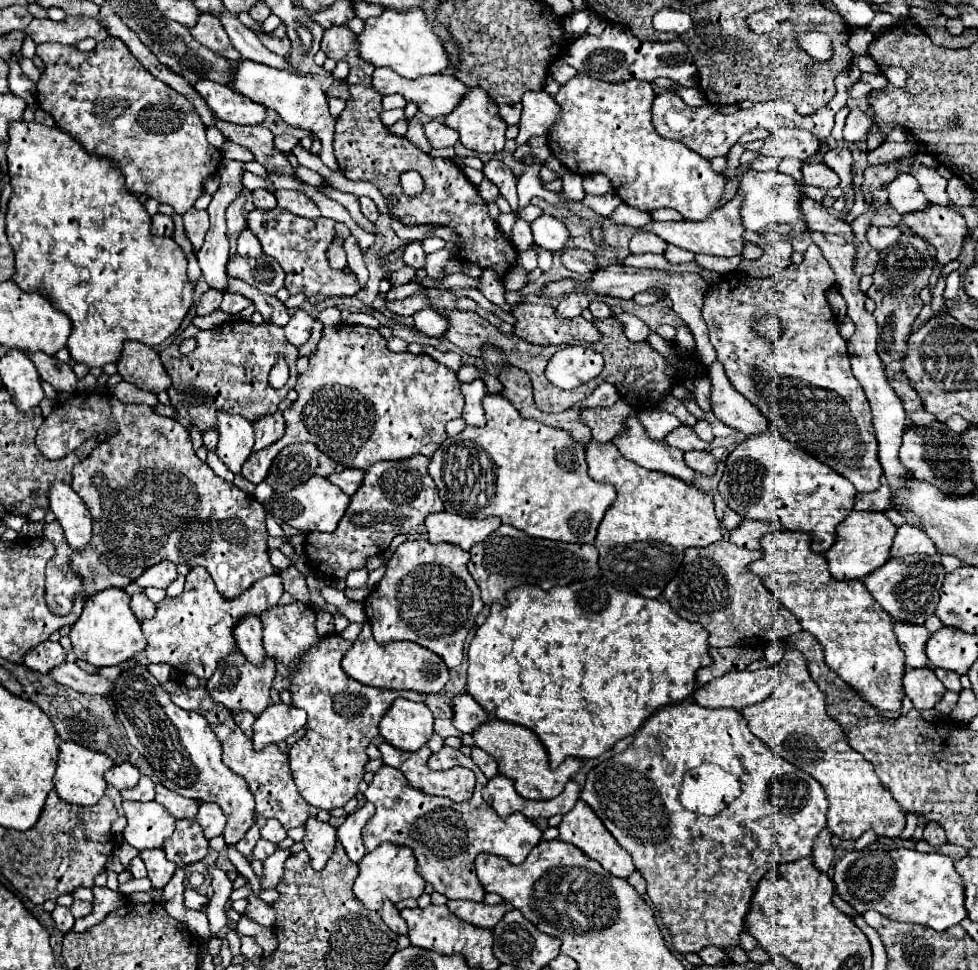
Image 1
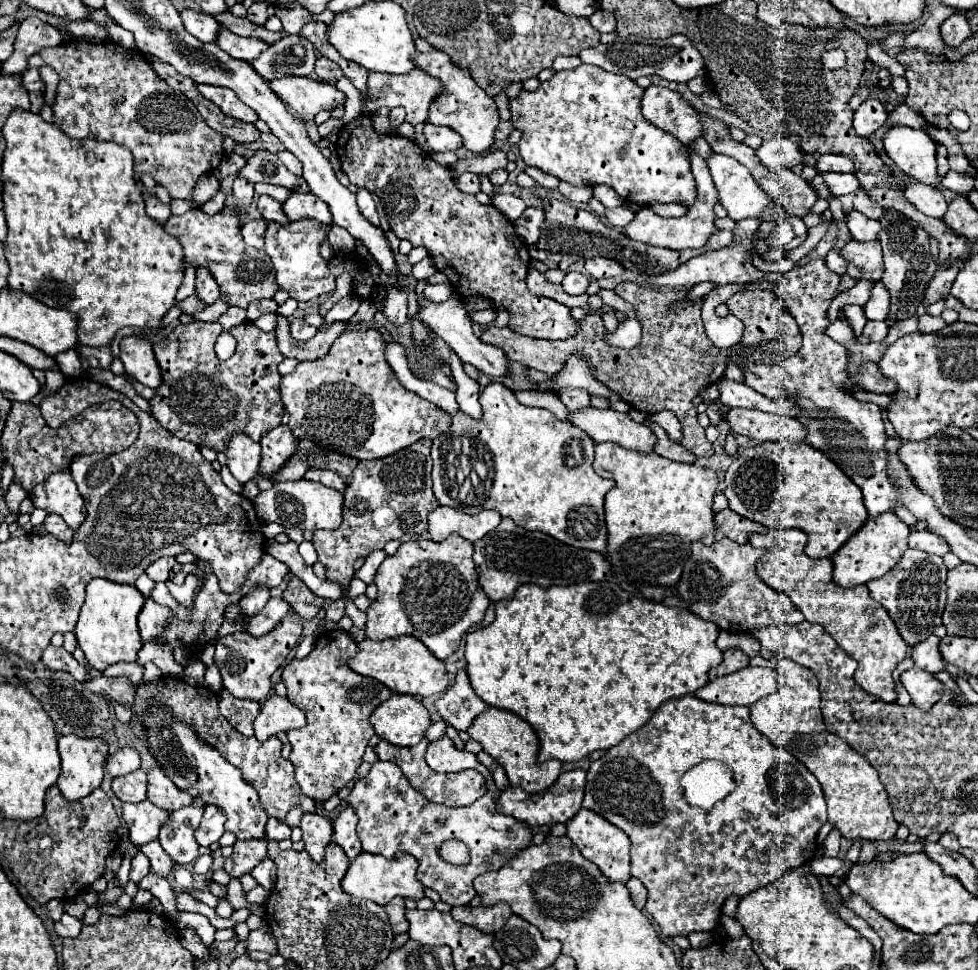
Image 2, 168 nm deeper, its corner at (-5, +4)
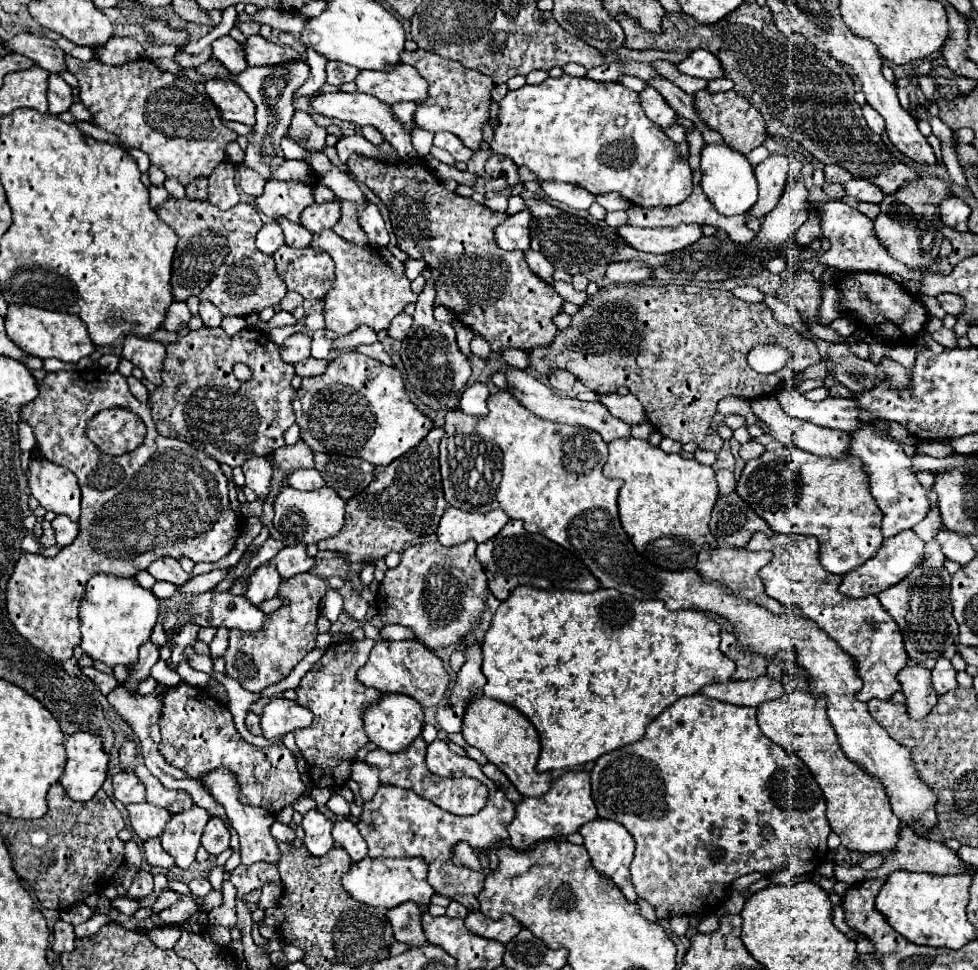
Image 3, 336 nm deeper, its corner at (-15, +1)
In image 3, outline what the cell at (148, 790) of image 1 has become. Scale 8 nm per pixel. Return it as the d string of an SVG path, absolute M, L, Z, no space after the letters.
M119 772L113 776L115 798L123 804L145 802L145 784L133 772Z

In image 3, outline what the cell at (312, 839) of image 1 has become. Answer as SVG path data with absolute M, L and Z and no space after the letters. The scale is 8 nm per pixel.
M311 810L303 816L303 830L305 830L305 846L313 856L325 856L333 848L333 822L321 814L319 810Z

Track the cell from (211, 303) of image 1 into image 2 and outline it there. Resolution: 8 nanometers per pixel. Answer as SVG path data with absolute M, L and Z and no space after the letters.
M195 295L187 297L185 301L175 301L175 307L179 307L179 309L181 309L183 313L187 313L187 315L193 315L193 313L205 309L205 305L203 305Z

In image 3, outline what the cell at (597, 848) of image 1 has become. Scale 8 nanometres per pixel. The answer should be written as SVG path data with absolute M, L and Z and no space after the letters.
M595 818L595 820L587 822L585 826L581 826L579 834L585 838L585 848L587 848L589 856L591 856L591 862L593 862L595 870L609 876L621 888L625 898L635 902L637 894L635 894L635 888L631 884L631 874L629 874L629 866L631 866L633 850L635 850L635 842L631 840L631 834L619 822L603 820L603 818Z

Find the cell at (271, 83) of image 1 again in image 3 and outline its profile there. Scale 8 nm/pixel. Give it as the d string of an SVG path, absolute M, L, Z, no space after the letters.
M341 90L337 92L319 92L311 98L311 108L321 114L321 116L327 116L327 118L337 118L337 120L347 120L355 126L375 126L381 130L381 134L385 136L385 140L395 148L399 150L399 156L405 160L405 158L413 158L415 156L415 150L411 146L411 134L405 132L399 124L399 120L393 116L391 108L387 108L383 102L375 100L373 96L367 96L367 94L361 94L361 92L355 92L355 94L345 94Z

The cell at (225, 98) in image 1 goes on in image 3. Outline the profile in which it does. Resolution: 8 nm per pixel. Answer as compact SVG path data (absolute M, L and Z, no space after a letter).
M207 80L205 90L225 120L255 126L255 102L243 92L241 86L235 82L223 84L221 80Z

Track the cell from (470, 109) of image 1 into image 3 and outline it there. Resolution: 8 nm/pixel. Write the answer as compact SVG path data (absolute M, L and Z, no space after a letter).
M405 50L401 56L401 62L417 68L419 74L423 74L425 80L429 82L429 98L423 104L417 104L415 124L431 132L441 132L441 130L453 132L473 152L481 150L483 126L489 122L491 88L495 86L493 80L481 74L479 70L463 68L459 62L439 58L439 54L427 52L427 50L415 50L415 52Z

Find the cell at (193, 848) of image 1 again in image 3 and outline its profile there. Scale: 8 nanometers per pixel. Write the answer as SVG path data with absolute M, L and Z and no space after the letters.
M197 806L197 808L189 808L187 812L175 814L173 820L167 822L165 832L161 836L161 844L173 856L179 868L185 870L195 862L207 820L209 820L209 812Z

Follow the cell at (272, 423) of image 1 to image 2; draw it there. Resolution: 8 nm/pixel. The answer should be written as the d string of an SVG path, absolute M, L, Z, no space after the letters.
M279 425L277 429L269 431L261 439L261 449L263 449L263 461L259 467L261 475L265 479L275 479L285 461L297 451L297 443L299 441L293 437L287 425Z

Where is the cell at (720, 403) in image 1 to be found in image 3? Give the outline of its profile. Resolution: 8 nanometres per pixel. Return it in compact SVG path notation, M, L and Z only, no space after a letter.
M772 396L754 399L751 401L751 409L755 412L755 416L759 416L767 426L769 426L769 436L783 442L783 444L795 444L801 450L807 450L815 456L827 456L827 458L835 458L835 456L845 456L847 454L847 444L849 444L849 434L847 432L839 432L839 430L829 430L829 428L821 428L815 426L811 422L787 416L787 412L783 412L779 400Z

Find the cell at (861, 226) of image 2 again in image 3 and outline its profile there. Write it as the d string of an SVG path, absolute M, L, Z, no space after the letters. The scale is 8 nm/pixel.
M841 200L825 202L825 204L815 204L815 208L819 210L823 236L827 236L831 240L831 248L819 256L821 264L831 266L831 268L843 268L845 272L851 272L851 274L857 274L857 272L899 274L905 280L913 280L913 278L917 278L921 274L921 272L911 272L911 270L903 268L903 264L891 260L891 256L887 256L885 248L879 244L879 240L875 236L873 220L869 216L861 214L859 210L847 206Z

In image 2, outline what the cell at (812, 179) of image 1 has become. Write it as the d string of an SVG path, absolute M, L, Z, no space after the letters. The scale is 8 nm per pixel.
M825 173L823 179L825 179L829 191L837 197L839 195L849 195L849 193L859 189L859 181L853 173Z

